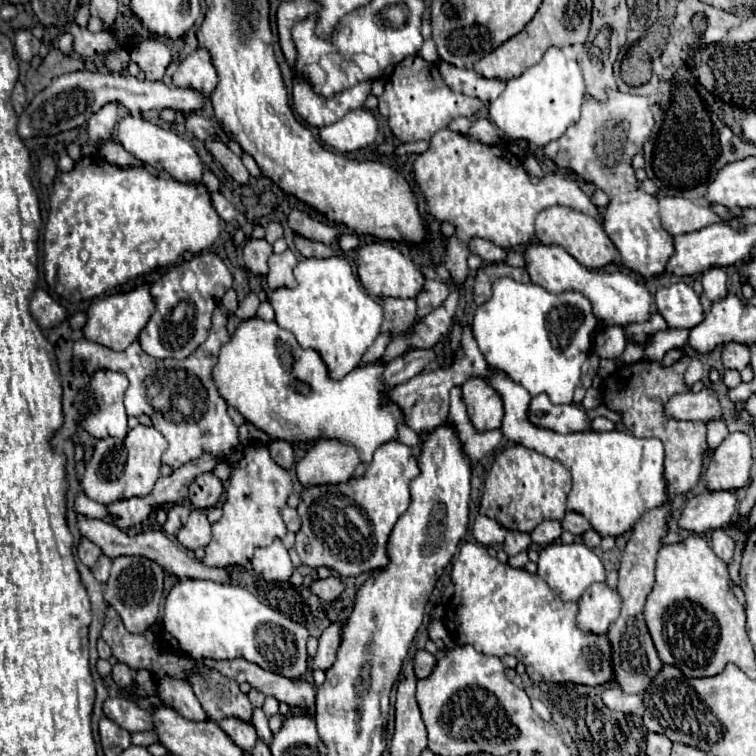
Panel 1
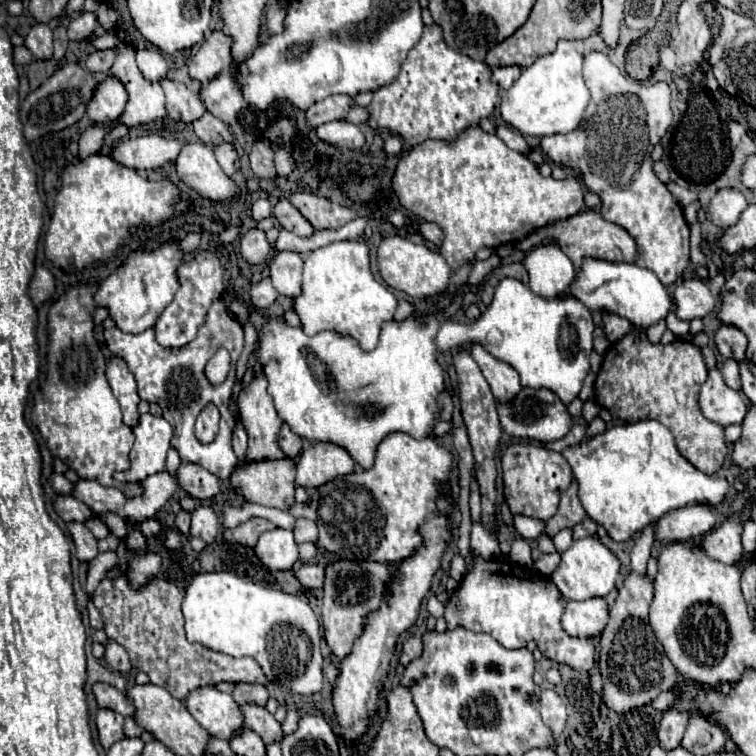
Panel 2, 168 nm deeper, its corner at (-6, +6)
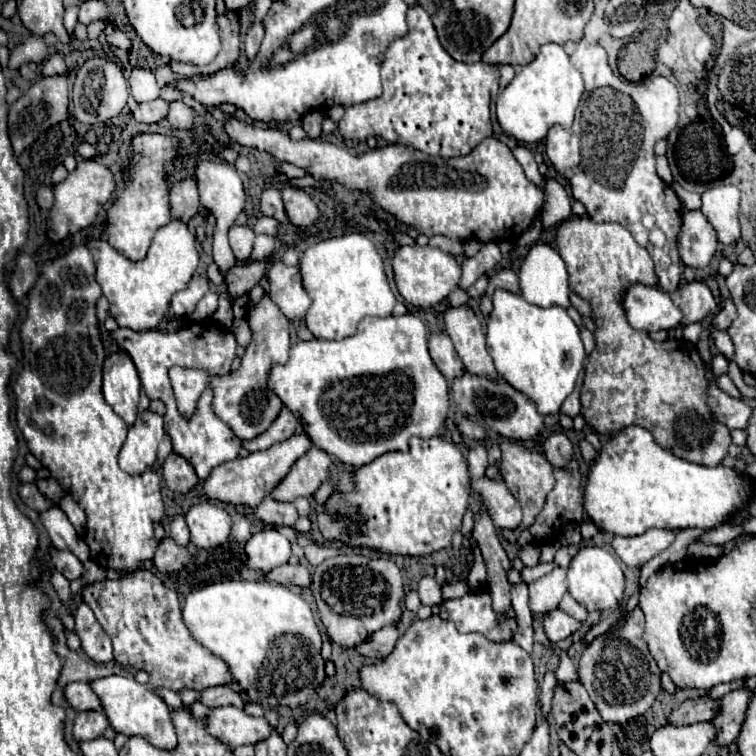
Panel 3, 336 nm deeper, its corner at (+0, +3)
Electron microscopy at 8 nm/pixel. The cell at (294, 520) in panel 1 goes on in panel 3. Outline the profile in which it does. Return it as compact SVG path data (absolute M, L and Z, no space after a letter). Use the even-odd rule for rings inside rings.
M298 433L298 435L292 435L292 439L286 439L284 443L276 443L266 451L256 451L244 459L238 457L234 461L222 463L204 481L206 497L212 501L224 501L224 503L232 503L232 505L242 503L242 505L248 505L254 509L282 483L282 479L288 475L288 471L296 463L296 459L302 457L310 447L312 447L312 441L308 439L308 435Z

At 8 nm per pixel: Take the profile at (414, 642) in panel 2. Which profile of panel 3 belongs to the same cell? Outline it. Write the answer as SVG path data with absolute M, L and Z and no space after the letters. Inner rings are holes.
M386 625L380 631L372 633L366 643L358 645L356 651L362 653L364 657L376 657L376 659L382 659L384 661L394 651L398 639L400 639L398 629L394 625Z

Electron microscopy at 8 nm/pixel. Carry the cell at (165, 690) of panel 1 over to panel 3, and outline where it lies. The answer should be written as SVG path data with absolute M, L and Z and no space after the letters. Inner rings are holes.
M232 705L212 707L208 713L208 733L220 743L236 749L240 745L256 745L268 737L270 725L262 717L252 717Z

